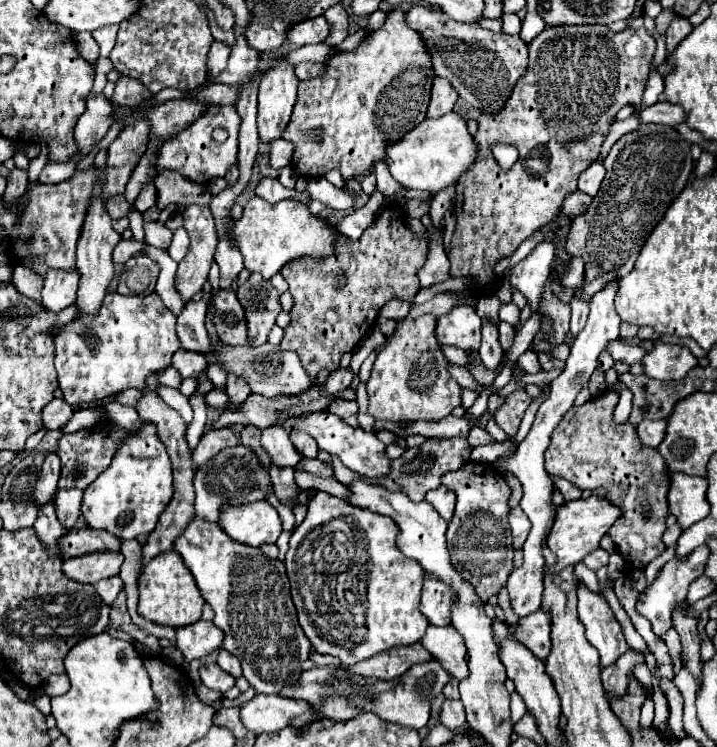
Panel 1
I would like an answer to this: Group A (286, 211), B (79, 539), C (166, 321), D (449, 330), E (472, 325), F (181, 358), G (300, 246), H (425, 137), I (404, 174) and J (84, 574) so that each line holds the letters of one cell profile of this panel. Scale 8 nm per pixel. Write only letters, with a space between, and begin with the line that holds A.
A G
B
C
D E
F
H I
J

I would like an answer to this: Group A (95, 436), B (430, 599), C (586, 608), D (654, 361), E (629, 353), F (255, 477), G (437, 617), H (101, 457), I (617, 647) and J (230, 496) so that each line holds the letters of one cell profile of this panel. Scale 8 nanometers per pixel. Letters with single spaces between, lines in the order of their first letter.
A H
B G
C I
D
E
F J

